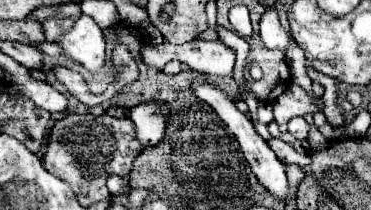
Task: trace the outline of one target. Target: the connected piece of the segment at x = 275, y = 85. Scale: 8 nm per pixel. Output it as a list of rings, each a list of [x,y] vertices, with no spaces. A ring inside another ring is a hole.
[[[254,30],[252,36],[246,38],[252,46],[252,52],[250,52],[250,62],[246,66],[246,84],[248,88],[254,92],[254,96],[262,102],[270,102],[270,100],[276,100],[286,88],[288,88],[288,80],[282,80],[282,68],[286,66],[286,58],[282,52],[270,52],[266,48],[260,46],[260,38],[258,38],[258,32]],[[256,62],[260,68],[262,68],[262,78],[260,80],[254,80],[250,74],[248,74],[248,68],[250,64]]]

